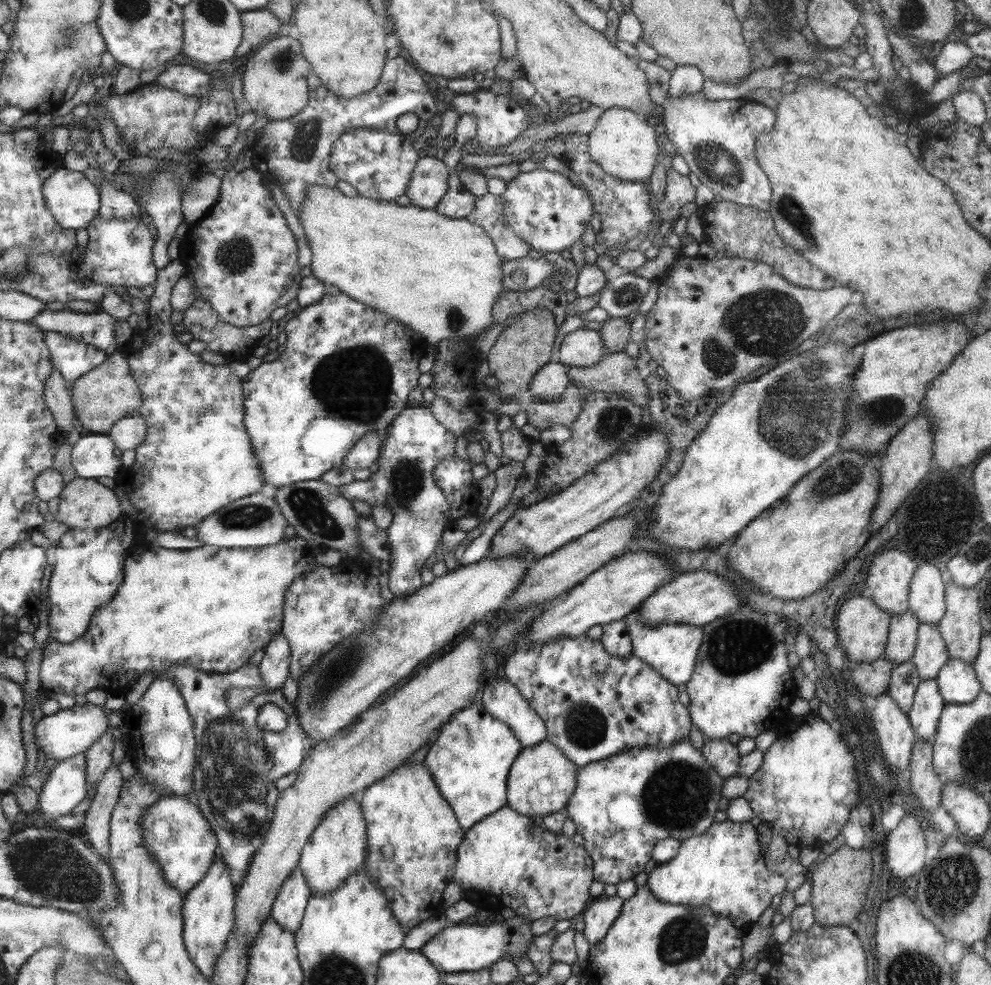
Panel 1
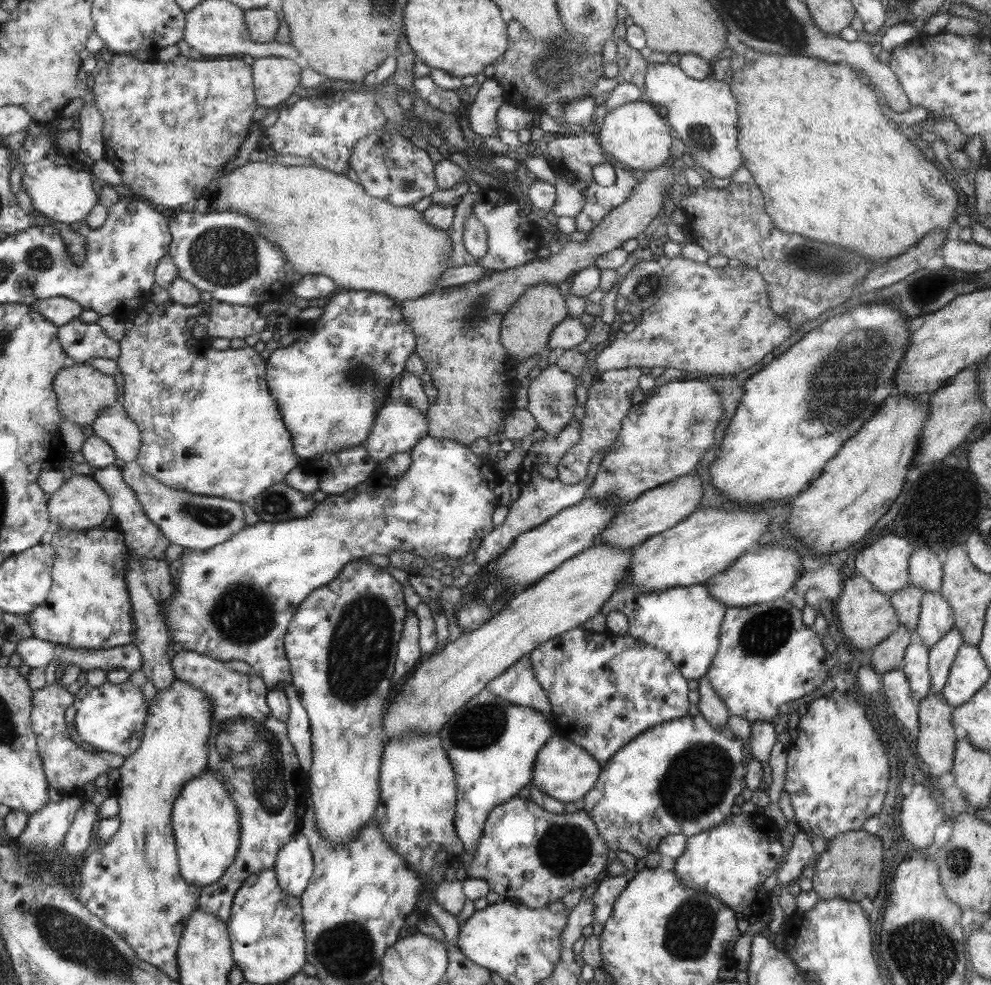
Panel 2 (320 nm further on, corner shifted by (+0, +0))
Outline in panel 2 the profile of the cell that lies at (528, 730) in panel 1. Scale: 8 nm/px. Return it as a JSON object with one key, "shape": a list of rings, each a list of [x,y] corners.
{"shape":[[[523,655],[515,663],[511,663],[502,675],[489,682],[485,689],[495,694],[501,700],[505,699],[509,704],[525,706],[541,712],[547,720],[551,720],[551,706],[546,692],[541,690],[539,682],[533,676],[530,656]]]}

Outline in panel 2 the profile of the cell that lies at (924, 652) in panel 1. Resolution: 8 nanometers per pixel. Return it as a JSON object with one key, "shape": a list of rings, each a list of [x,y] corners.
{"shape":[[[940,591],[922,594],[915,639],[927,648],[937,643],[954,626],[954,610]]]}

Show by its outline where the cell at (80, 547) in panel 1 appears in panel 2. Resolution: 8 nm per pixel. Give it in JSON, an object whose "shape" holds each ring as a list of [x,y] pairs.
{"shape":[[[60,529],[51,540],[55,549],[54,583],[46,603],[29,616],[32,636],[80,649],[112,649],[136,639],[136,622],[126,581],[129,549],[125,535],[115,529]]]}

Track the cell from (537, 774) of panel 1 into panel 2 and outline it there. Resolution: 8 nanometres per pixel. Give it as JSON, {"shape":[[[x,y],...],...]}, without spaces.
{"shape":[[[554,736],[538,753],[531,784],[559,802],[575,802],[595,787],[602,766],[585,749],[565,737]]]}

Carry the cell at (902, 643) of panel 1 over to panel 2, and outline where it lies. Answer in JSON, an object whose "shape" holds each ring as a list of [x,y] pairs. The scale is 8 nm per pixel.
{"shape":[[[907,585],[897,592],[892,592],[890,594],[890,603],[894,605],[898,613],[900,624],[906,626],[911,634],[915,634],[914,630],[916,629],[918,621],[923,593],[924,590],[922,588]]]}

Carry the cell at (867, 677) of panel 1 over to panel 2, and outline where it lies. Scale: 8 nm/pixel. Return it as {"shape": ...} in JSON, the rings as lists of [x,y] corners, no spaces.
{"shape":[[[899,624],[895,632],[871,648],[869,665],[880,674],[899,668],[907,645],[914,639],[915,634],[911,634],[906,626]]]}

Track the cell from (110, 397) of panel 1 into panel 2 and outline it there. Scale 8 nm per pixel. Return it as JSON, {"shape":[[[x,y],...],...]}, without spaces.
{"shape":[[[73,364],[63,368],[54,380],[54,389],[62,416],[79,425],[92,424],[98,419],[102,408],[111,406],[118,401],[118,386],[115,378],[103,374],[91,364]]]}

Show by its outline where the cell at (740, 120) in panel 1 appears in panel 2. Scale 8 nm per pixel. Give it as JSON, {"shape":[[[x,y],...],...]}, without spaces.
{"shape":[[[669,61],[646,63],[640,98],[666,108],[667,124],[675,136],[683,141],[695,164],[713,177],[729,178],[742,165],[742,153],[737,148],[737,101],[725,80],[715,80],[711,75],[695,80]]]}

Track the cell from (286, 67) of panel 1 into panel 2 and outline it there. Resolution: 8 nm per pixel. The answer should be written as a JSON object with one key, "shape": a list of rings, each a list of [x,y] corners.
{"shape":[[[271,53],[268,57],[254,59],[251,72],[254,73],[254,87],[259,106],[270,108],[282,103],[299,82],[297,63]]]}

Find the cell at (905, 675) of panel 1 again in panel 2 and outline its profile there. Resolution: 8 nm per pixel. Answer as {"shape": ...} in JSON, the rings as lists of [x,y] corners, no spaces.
{"shape":[[[914,639],[907,645],[899,668],[905,673],[911,696],[915,701],[930,694],[928,648],[921,640]]]}

